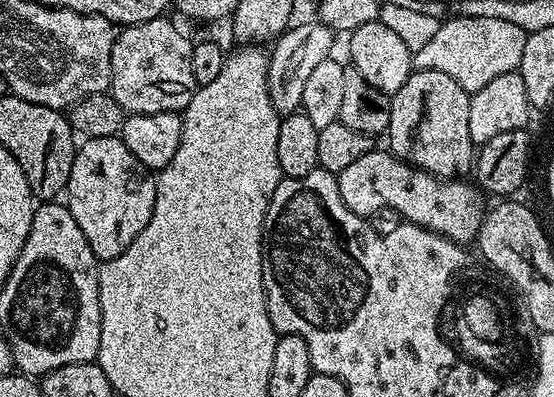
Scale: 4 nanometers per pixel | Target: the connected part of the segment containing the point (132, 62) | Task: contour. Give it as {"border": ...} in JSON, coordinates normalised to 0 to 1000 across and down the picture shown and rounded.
{"border":[[[301,43],[224,65],[209,86],[200,136],[197,237],[226,285],[327,285],[341,264],[341,254],[348,254],[356,227],[348,194],[347,116],[347,101],[338,101]]]}

